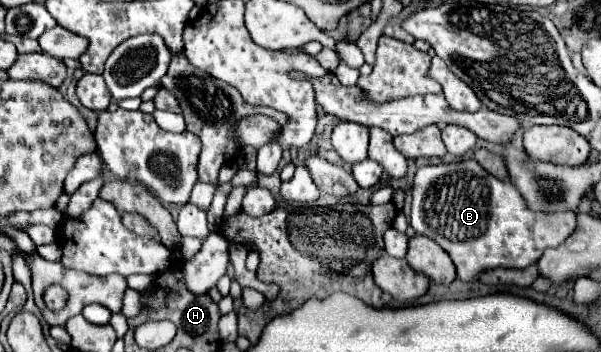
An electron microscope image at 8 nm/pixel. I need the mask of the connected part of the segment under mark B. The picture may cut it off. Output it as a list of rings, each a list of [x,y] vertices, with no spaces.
[[[475,159],[449,163],[449,165],[425,165],[417,169],[413,183],[413,205],[411,205],[411,227],[425,237],[437,241],[453,259],[457,277],[465,283],[475,281],[481,273],[505,267],[525,269],[539,261],[547,247],[561,245],[575,229],[575,213],[533,213],[527,209],[525,199],[509,181],[499,181],[491,173],[485,173]]]

